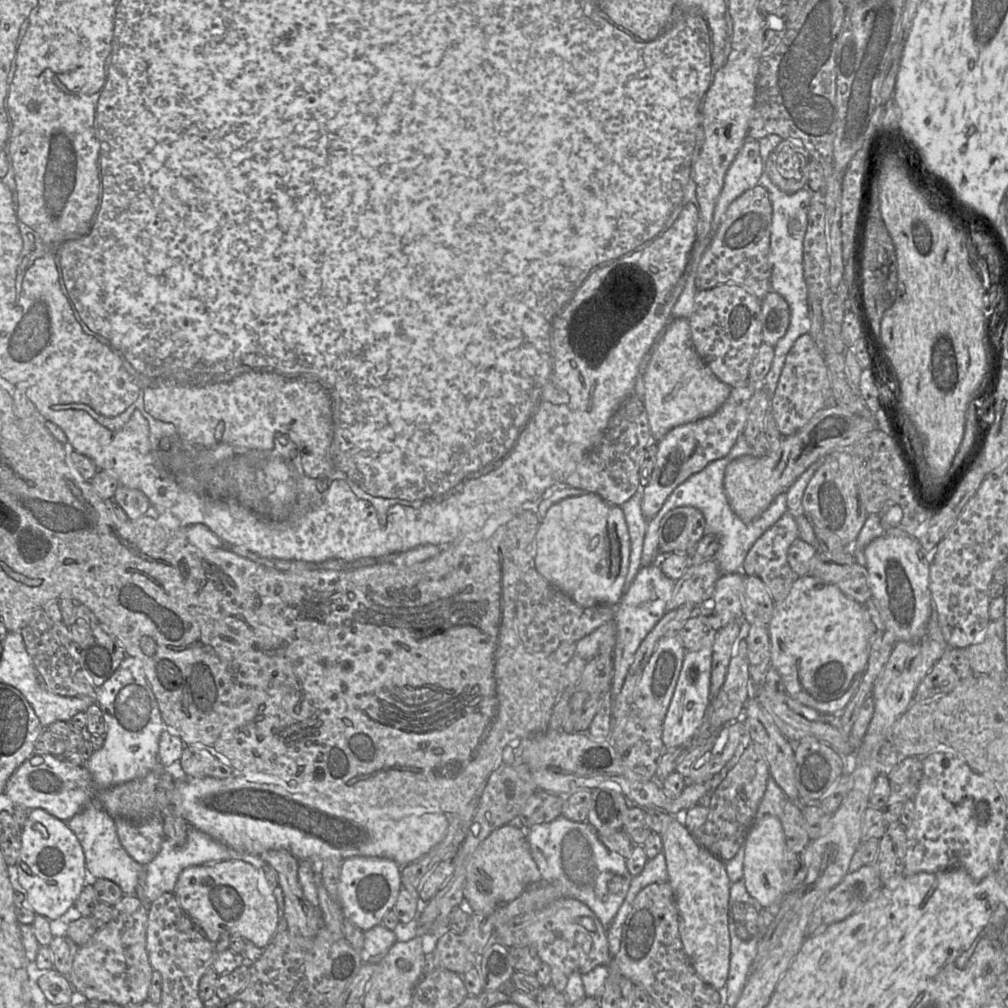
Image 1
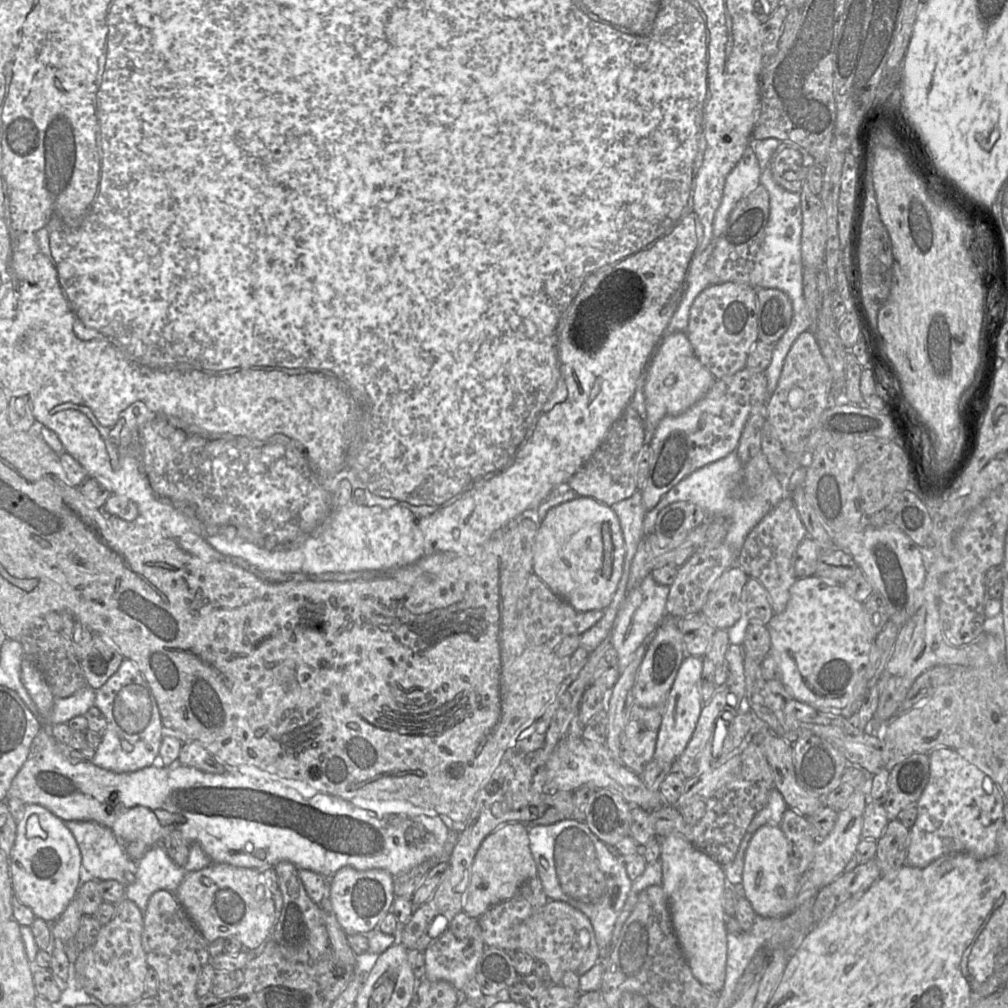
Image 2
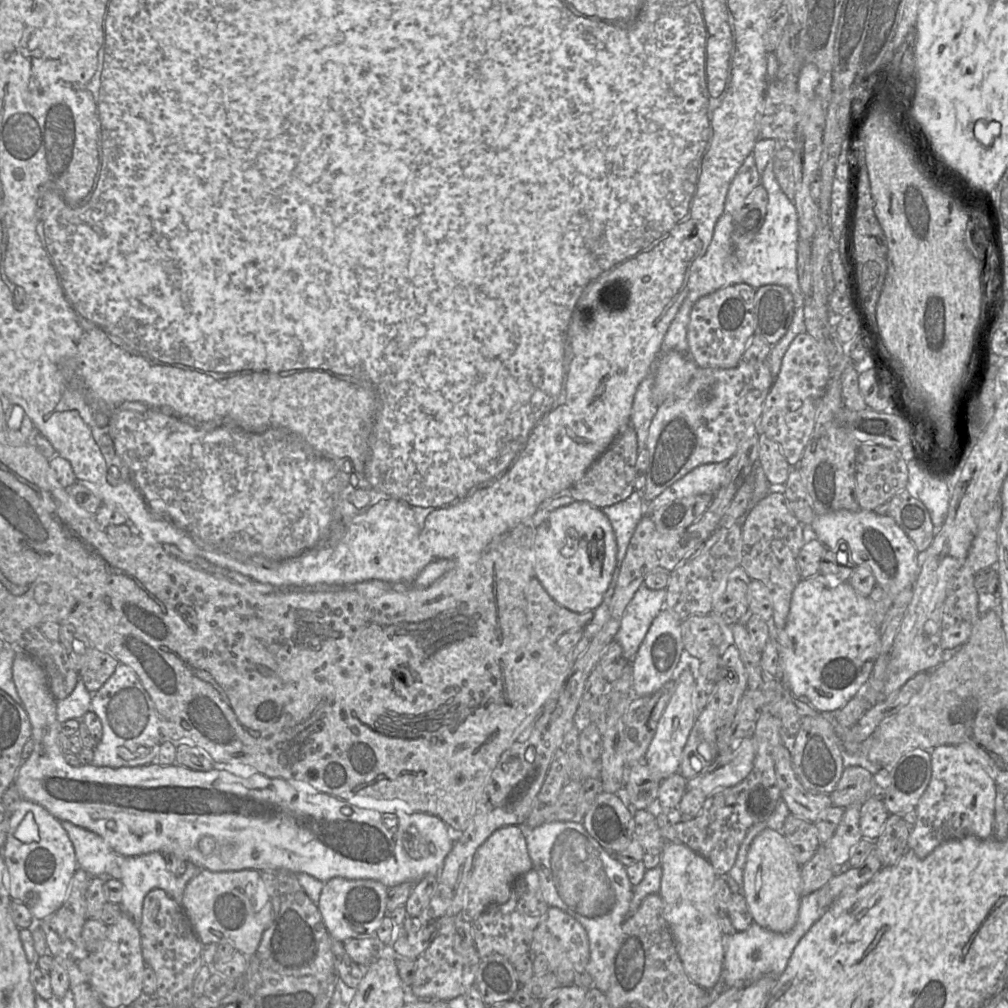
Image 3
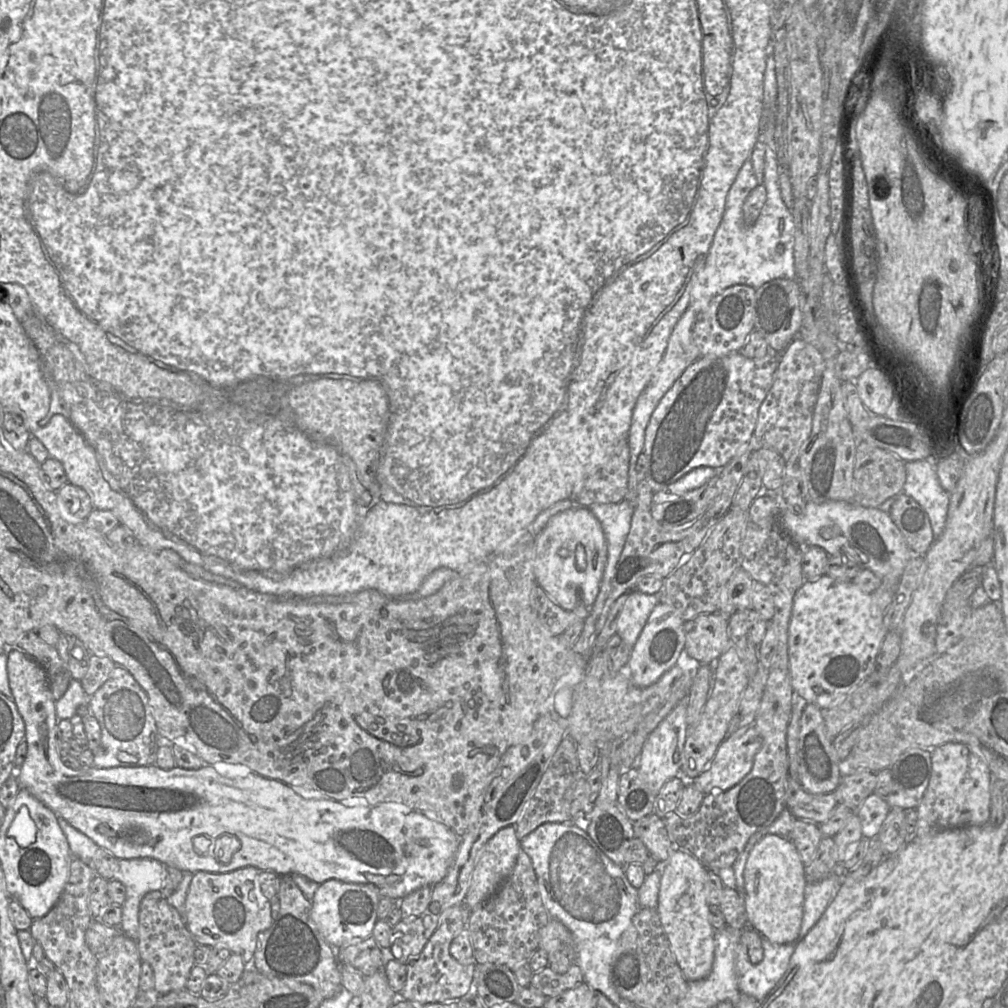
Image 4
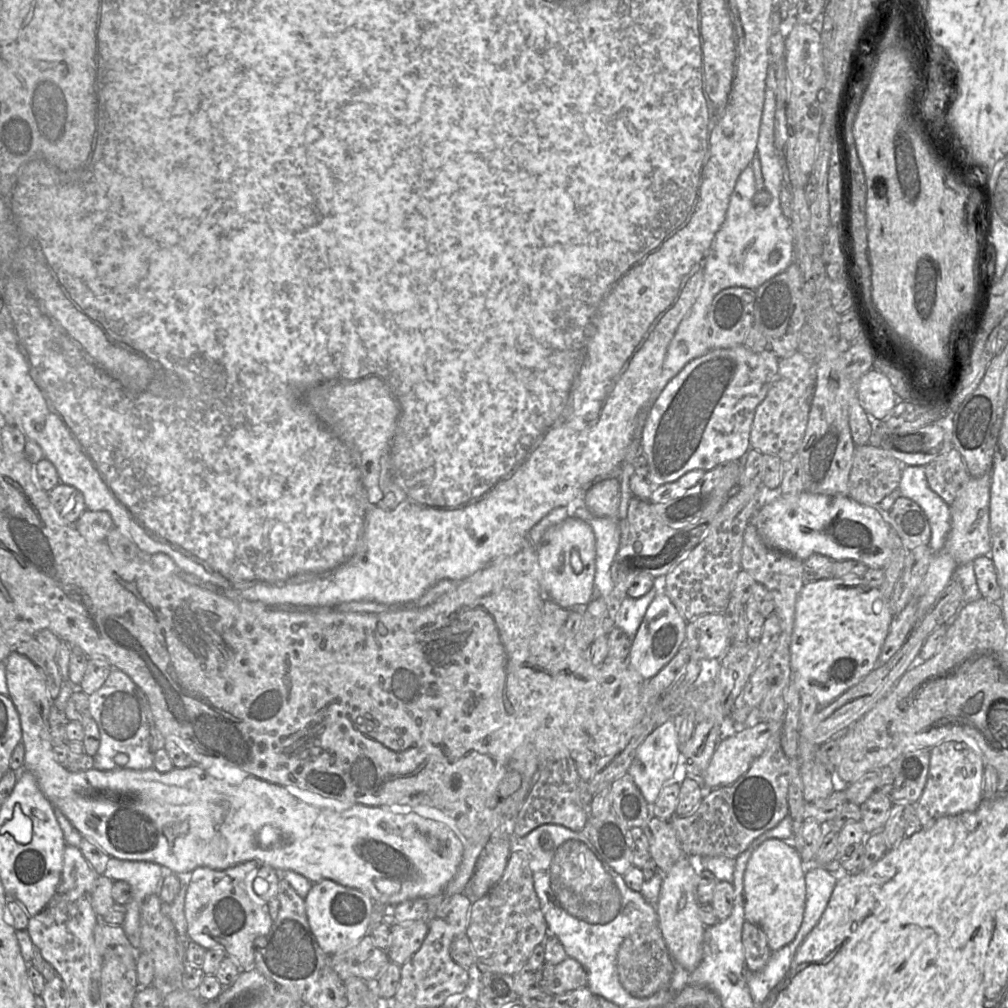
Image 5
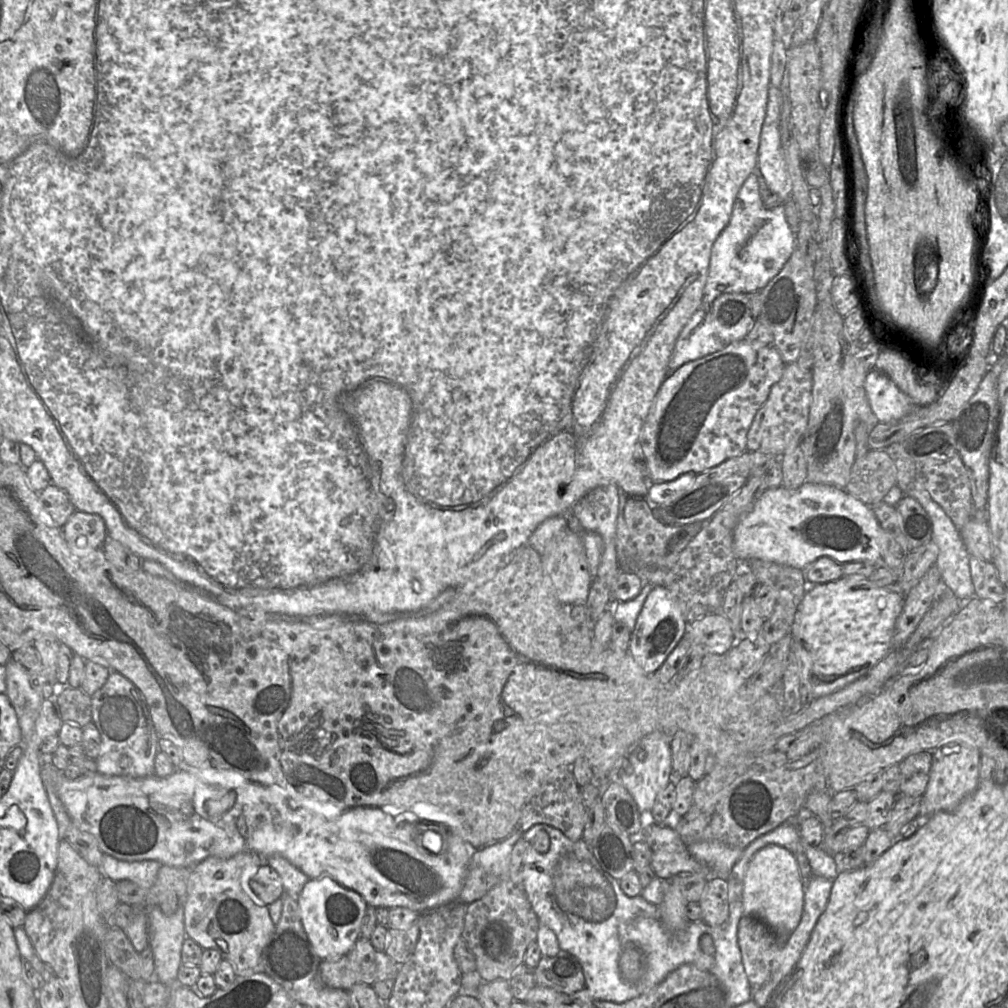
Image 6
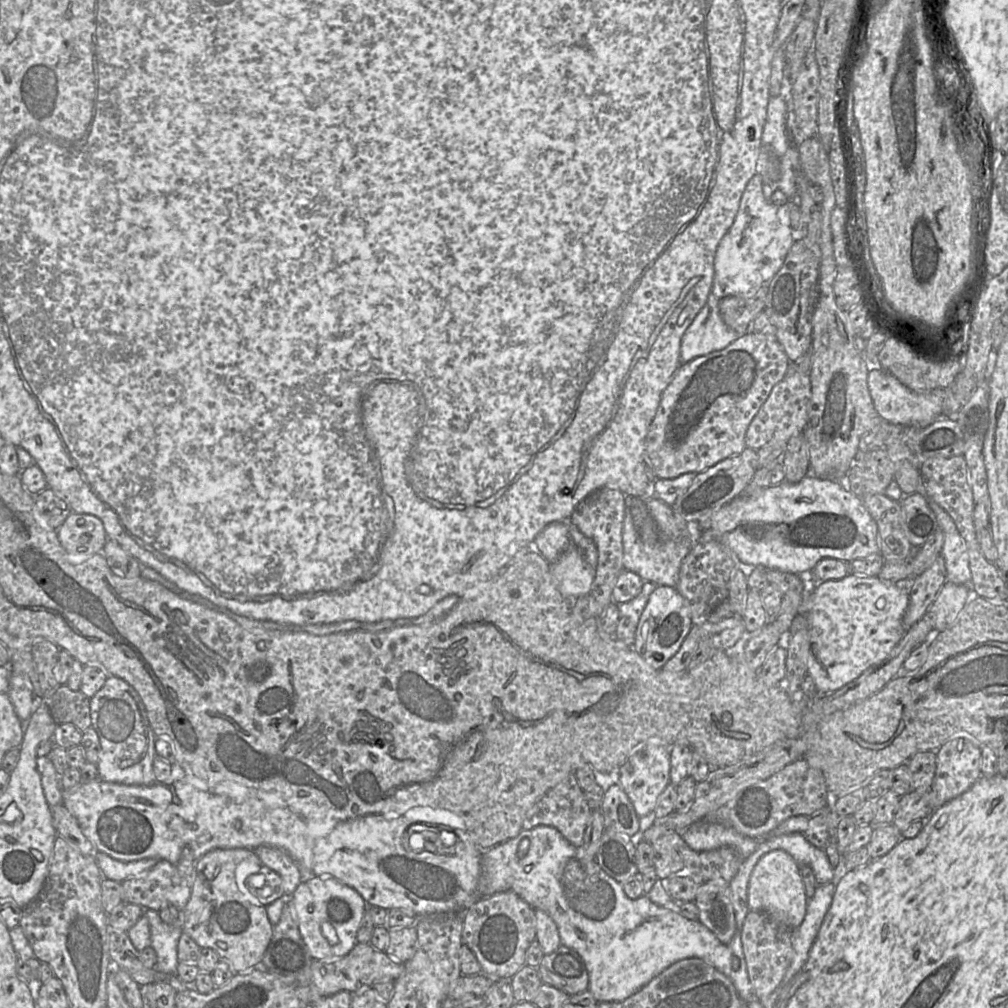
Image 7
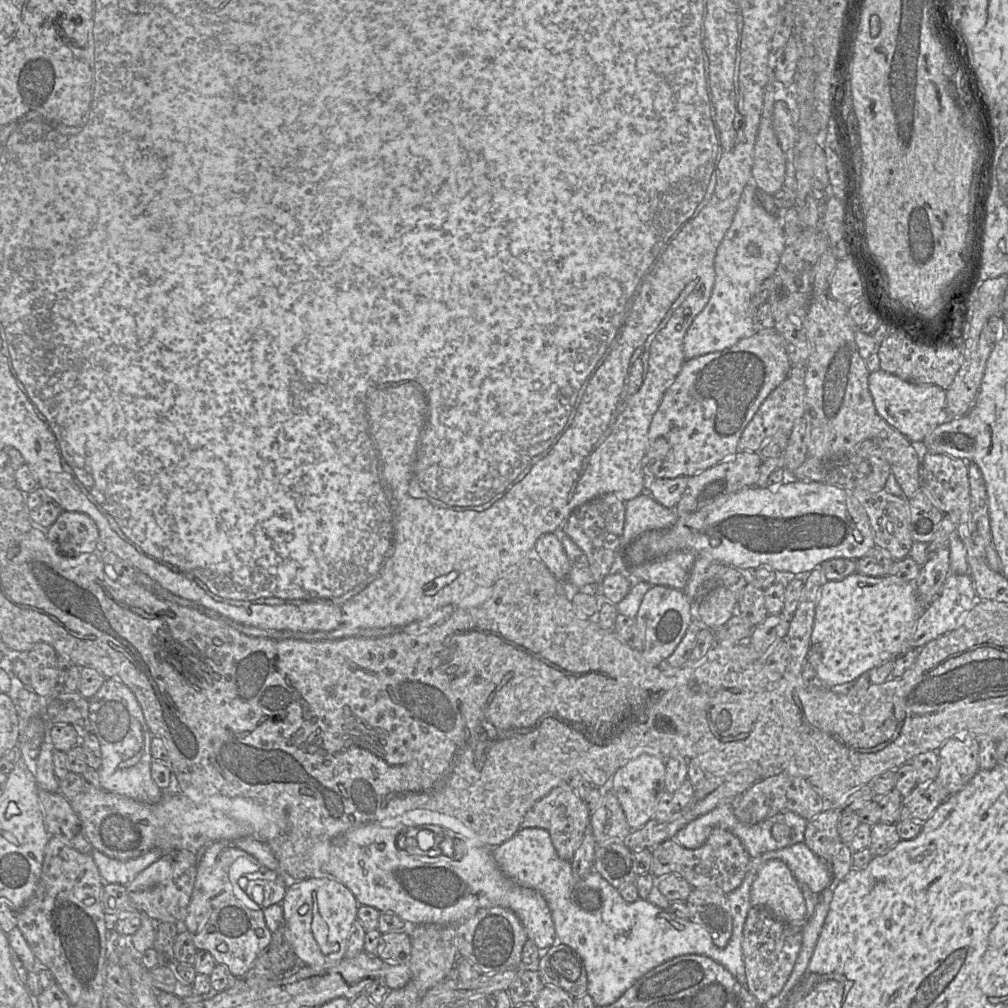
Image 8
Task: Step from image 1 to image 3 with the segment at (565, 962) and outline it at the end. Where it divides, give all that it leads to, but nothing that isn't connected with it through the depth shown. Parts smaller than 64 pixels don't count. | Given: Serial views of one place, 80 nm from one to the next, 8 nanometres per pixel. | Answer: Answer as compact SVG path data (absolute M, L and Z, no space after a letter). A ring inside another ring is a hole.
M548 907L547 913L533 933L530 954L543 954L549 963L549 971L556 972L563 960L572 962L577 974L585 972L590 958L589 939L583 925L568 913L557 907Z

